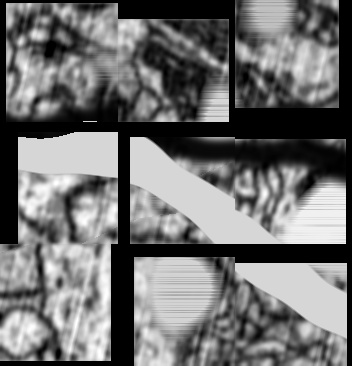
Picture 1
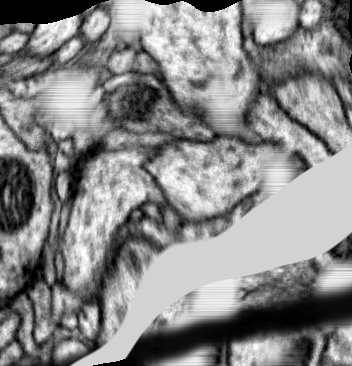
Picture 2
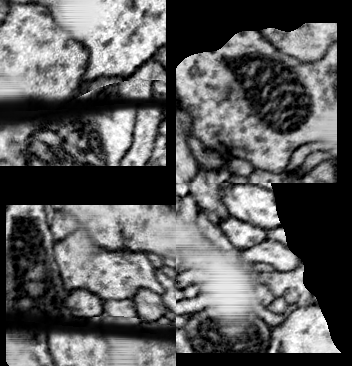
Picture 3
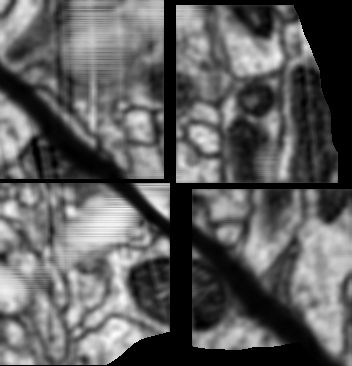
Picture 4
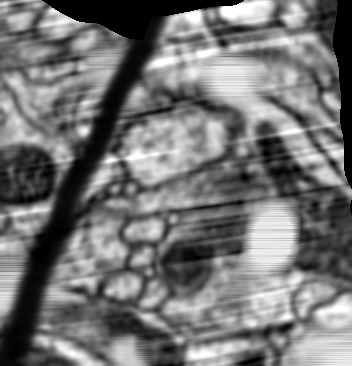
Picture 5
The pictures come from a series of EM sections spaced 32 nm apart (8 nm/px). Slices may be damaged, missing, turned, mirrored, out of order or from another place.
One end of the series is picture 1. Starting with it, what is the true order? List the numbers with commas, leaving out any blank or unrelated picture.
1, 3, 4, 5, 2

